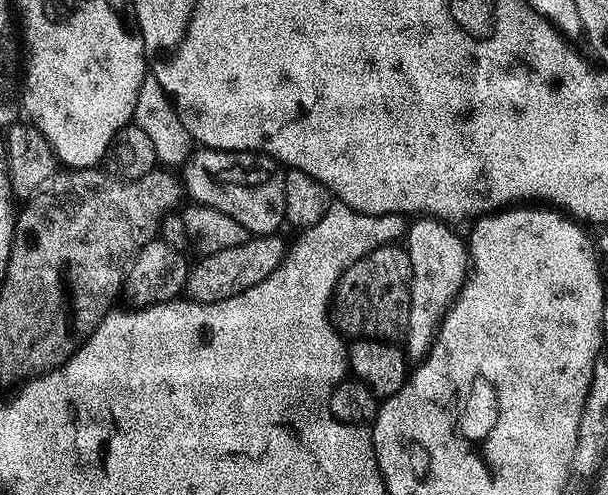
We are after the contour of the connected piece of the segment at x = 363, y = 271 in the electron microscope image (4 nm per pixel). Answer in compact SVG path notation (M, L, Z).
M379 245L345 271L330 300L330 318L343 336L355 339L398 341L406 334L410 308L412 265L402 245Z

